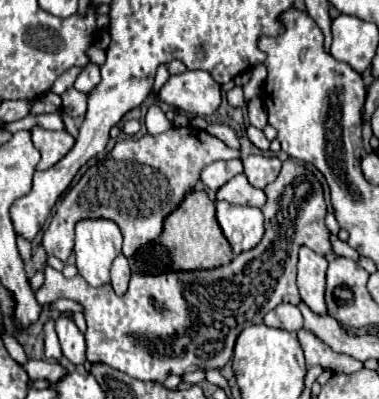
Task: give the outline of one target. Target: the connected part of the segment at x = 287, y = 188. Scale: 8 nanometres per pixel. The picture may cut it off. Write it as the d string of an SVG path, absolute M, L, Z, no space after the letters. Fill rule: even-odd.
M291 158L283 162L283 168L275 182L265 186L267 204L261 208L265 214L265 234L263 240L249 252L235 256L227 266L199 272L171 272L161 276L143 276L133 274L129 290L125 296L115 296L113 288L91 288L81 276L65 278L57 270L45 270L45 282L35 292L39 304L49 304L59 298L69 298L79 302L85 308L87 320L87 360L103 362L115 370L121 370L137 380L163 382L169 374L185 374L193 370L221 370L233 356L233 346L243 328L261 324L263 316L281 302L299 304L299 292L295 286L295 266L297 252L301 246L311 248L321 256L333 252L329 232L325 226L325 200L323 188L315 174L301 164L295 164Z

